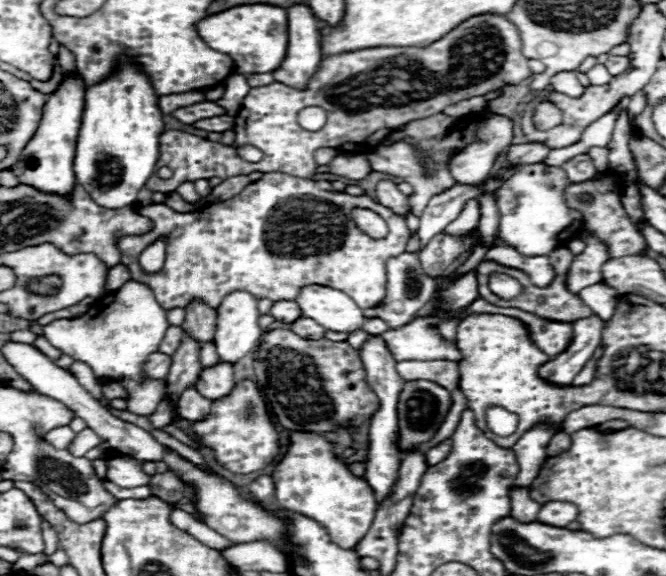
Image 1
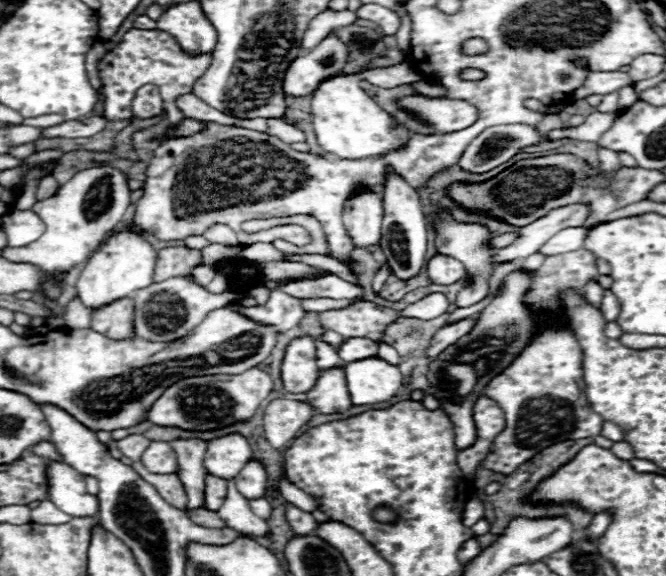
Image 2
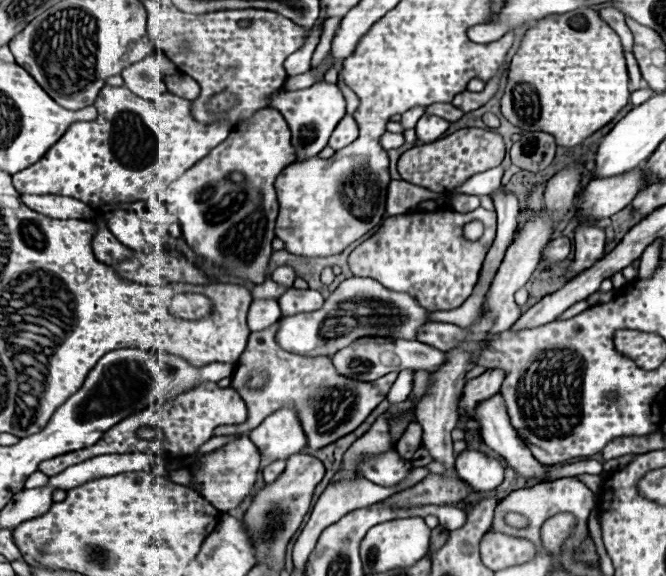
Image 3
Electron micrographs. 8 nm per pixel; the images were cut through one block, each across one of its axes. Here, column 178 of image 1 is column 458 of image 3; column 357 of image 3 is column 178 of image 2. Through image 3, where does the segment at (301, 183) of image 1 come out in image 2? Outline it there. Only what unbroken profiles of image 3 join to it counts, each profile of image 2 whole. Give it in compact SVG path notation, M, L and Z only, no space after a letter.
M164 248L158 252L154 282L162 282L172 276L188 276L200 260L200 250L190 248Z

